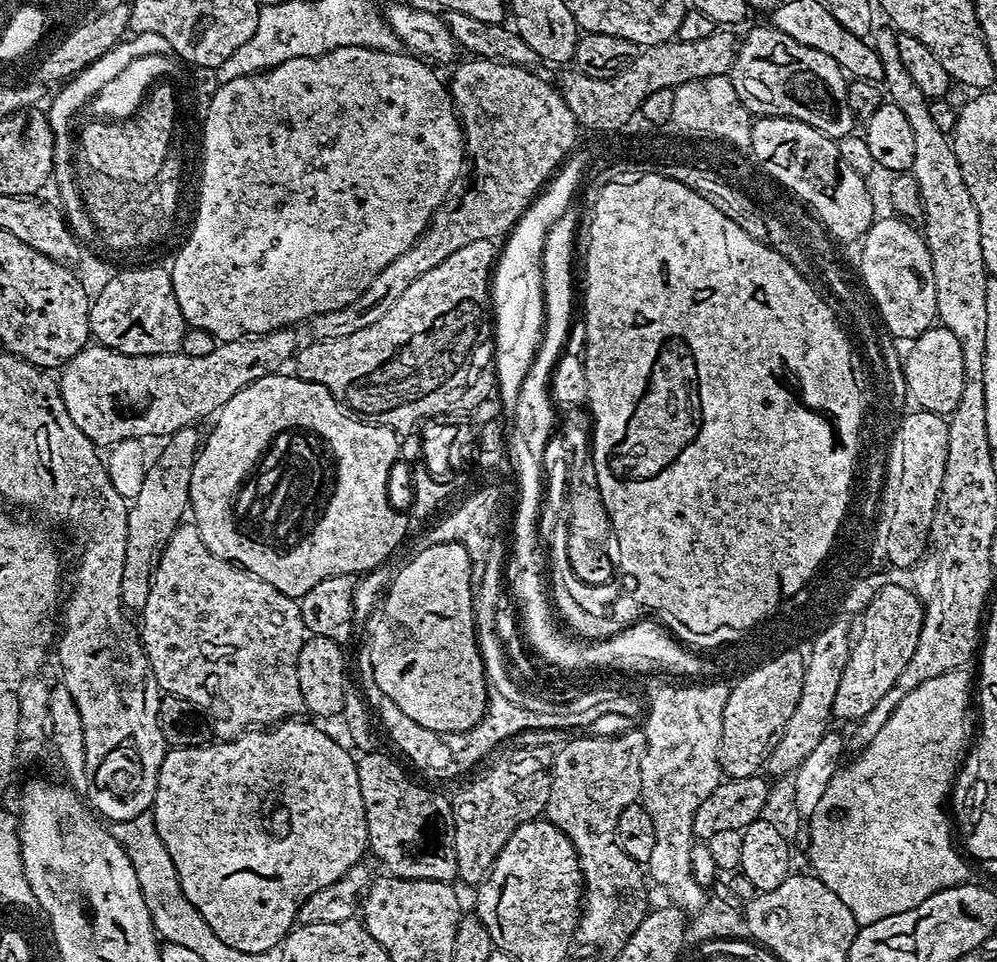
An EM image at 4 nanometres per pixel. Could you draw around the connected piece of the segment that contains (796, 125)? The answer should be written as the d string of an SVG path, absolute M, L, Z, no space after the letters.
M767 114L759 120L752 121L752 143L750 153L761 164L763 175L773 176L784 180L784 190L793 192L797 201L810 206L817 220L824 225L829 236L840 240L859 241L866 234L866 230L872 224L872 196L868 193L865 177L859 176L854 170L842 167L840 155L836 149L836 141L826 134L822 134L814 126L810 126L801 120L791 120L789 116L777 116Z

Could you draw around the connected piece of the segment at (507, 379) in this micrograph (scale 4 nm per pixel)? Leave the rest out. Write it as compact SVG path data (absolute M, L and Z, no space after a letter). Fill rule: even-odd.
M532 201L536 208L528 207L520 216L519 222L509 232L505 246L501 247L493 274L490 295L493 301L494 325L493 352L496 369L496 392L502 401L504 411L512 416L515 412L520 388L531 364L536 360L540 341L543 337L543 256L545 238L550 226L557 221L552 208ZM528 224L528 228L524 228Z

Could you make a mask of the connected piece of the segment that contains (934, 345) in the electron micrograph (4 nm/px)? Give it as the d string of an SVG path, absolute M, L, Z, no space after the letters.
M933 326L927 328L916 340L914 350L908 360L903 361L907 395L914 401L915 407L926 412L936 412L947 417L962 398L964 371L962 370L962 346L949 328Z

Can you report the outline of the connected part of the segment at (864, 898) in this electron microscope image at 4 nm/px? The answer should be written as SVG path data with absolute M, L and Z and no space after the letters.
M964 670L947 672L912 690L892 711L886 726L861 751L864 753L853 764L845 763L834 774L822 802L810 817L811 871L830 891L838 894L842 902L846 902L846 910L854 914L857 925L873 924L882 918L909 912L932 894L969 879L965 857L958 848L956 853L952 845L954 832L949 817L948 820L944 817L946 801L965 751L964 731L968 728L966 673Z

